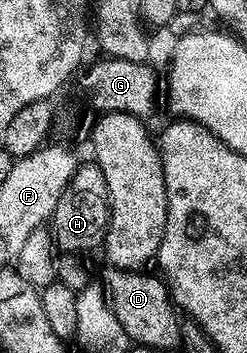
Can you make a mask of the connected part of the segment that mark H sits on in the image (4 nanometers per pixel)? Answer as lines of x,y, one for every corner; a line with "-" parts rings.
88,162
78,166
53,210
53,241
56,250
61,253
86,253
92,247
100,248
105,241
105,231
109,228
107,181
103,181
103,173
97,168
96,162

